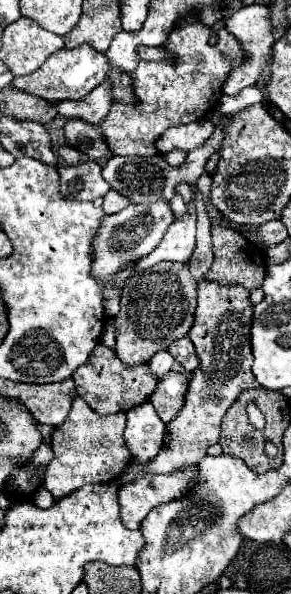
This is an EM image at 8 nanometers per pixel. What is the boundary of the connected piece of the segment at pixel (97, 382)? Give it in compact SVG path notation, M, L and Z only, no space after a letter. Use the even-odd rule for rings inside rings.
M104 344L96 346L96 350L88 358L88 362L82 364L72 374L72 380L76 384L76 392L100 416L108 416L108 414L116 414L116 412L128 412L128 410L144 404L152 396L152 392L156 390L156 382L148 370L148 366L122 366L116 352L106 348Z

